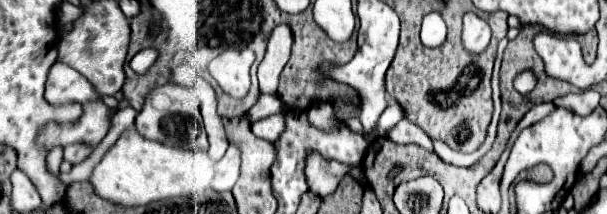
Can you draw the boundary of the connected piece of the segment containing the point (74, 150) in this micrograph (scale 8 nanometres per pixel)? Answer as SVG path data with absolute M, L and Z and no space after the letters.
M69 144L65 148L63 160L69 160L71 164L79 164L81 160L85 160L89 154L93 152L93 148L89 144Z

